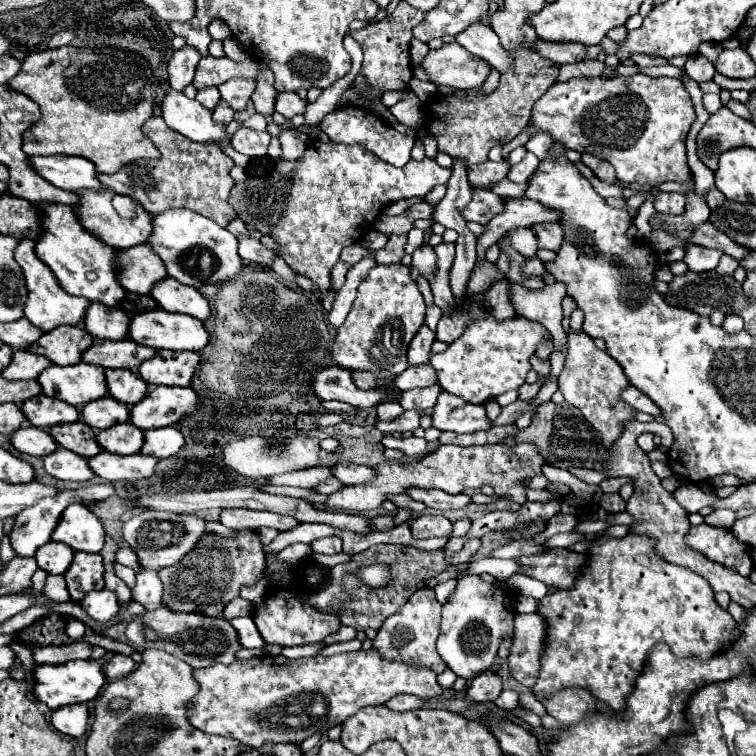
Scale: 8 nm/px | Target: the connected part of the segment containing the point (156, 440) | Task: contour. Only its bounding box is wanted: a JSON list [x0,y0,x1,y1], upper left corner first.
[140,426,184,460]

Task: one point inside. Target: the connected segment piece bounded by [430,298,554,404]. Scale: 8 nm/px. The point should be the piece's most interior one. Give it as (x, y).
(493, 356)

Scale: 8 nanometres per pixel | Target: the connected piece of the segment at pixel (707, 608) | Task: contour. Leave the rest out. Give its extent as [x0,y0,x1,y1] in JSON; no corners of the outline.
[532,534,740,714]

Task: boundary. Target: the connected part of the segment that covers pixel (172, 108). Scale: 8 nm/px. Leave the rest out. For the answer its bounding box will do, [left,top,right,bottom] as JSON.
[162,90,230,144]

